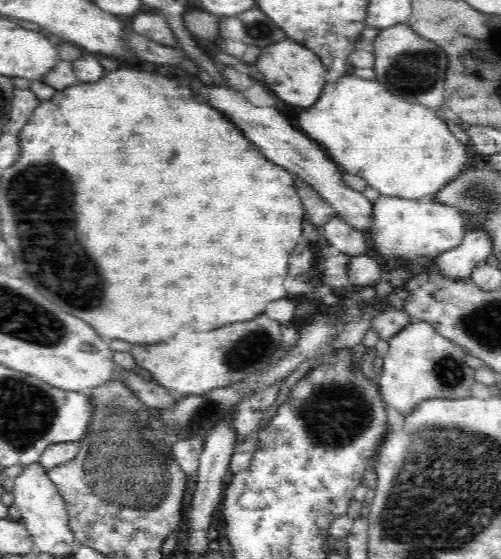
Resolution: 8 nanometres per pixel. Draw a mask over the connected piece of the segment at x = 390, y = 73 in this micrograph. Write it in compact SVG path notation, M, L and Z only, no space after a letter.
M405 23L379 30L373 43L375 79L392 95L406 99L408 103L424 105L432 111L445 108L445 75L447 55L445 51L429 39L424 39Z

